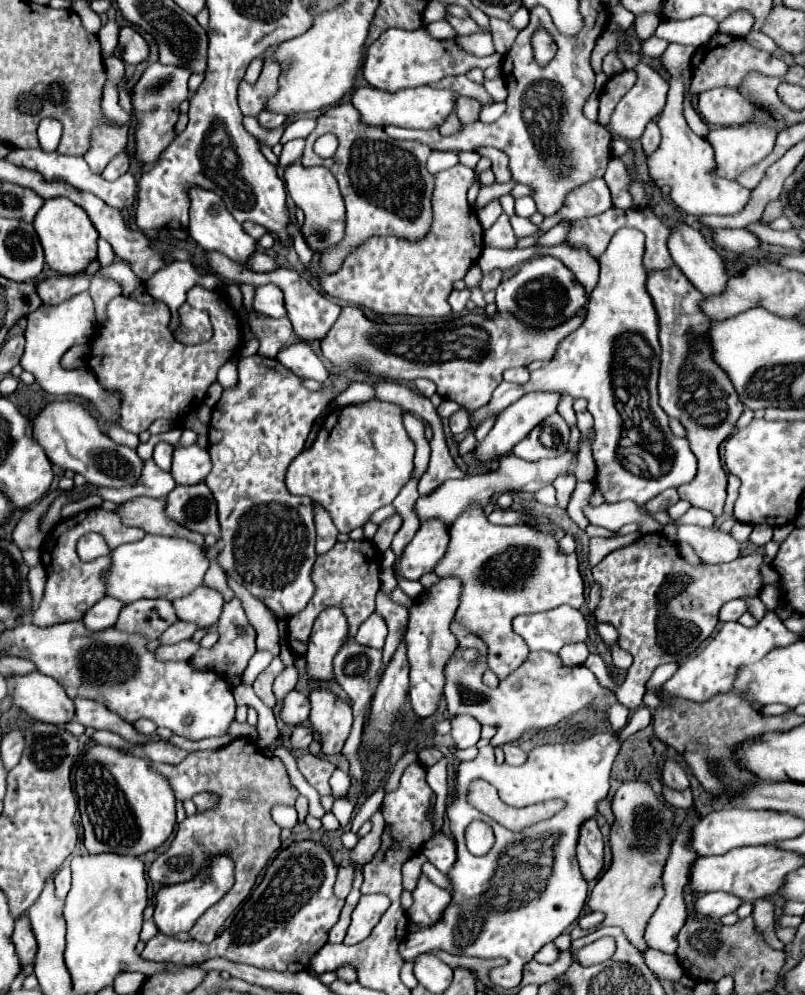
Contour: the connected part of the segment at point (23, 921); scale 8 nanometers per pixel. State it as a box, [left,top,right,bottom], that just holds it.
[13,917,37,969]

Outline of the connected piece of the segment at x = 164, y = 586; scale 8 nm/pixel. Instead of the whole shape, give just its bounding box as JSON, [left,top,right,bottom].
[107,535,211,603]

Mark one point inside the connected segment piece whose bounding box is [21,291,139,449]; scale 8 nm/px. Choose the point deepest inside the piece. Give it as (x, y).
(52, 330)

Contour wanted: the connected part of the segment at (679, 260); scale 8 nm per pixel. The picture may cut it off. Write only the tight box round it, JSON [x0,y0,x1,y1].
[667,225,729,295]

